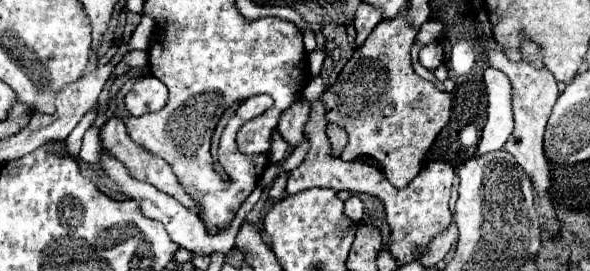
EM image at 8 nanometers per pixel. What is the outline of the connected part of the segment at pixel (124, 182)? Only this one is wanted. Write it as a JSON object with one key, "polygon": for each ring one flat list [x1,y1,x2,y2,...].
{"polygon":[[100,134,99,143,101,146,101,150,99,150,99,164,103,166,103,170,107,172,107,176,109,176,109,178,111,178,111,180,119,186,119,192,121,192,121,194,125,194,127,198,135,200,135,202,139,204,141,212,143,212,147,218,151,218,151,220,159,220,159,222,165,226,167,234,171,236,171,240,173,240,175,244,179,244,181,248,193,250,193,252,197,252,197,254,211,254,211,252,229,254,229,252,231,252,231,248,233,248,235,244,235,236,237,236,247,212,249,212,249,210,255,206,255,202,259,200,259,194,261,194,261,188,259,188,259,186,257,186,257,188,249,194,249,198,243,202,237,211,235,218,231,222,231,226,229,226,225,232,221,232,221,234,209,236,209,234,205,232,203,222,199,220,199,216,197,216,195,212,187,210,187,208,185,208,181,202,177,202,173,196,167,196,165,192,159,192,159,190,157,190,157,188,153,188,151,184,147,184,147,182,139,182,139,180,131,178,131,176,129,176,129,170,127,170,127,168,123,168,123,164,119,164,119,160,117,160,115,156,111,156,111,152,105,152,105,148,103,148,103,144,101,144]]}

